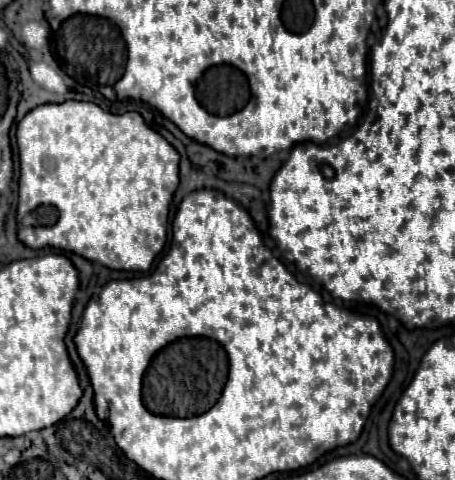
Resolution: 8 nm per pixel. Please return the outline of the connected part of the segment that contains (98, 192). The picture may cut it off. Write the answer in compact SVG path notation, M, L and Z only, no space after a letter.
M64 101L32 109L16 127L20 155L18 239L30 249L68 249L116 271L148 271L166 243L168 209L178 187L178 153L138 113L112 115L94 103Z

